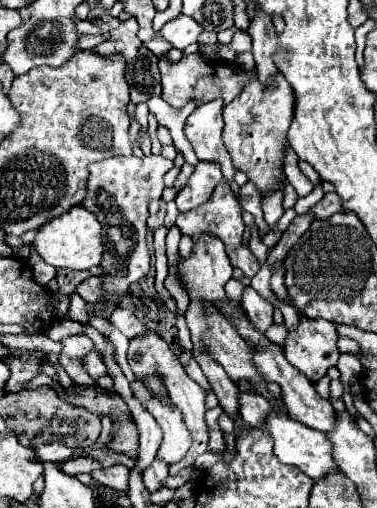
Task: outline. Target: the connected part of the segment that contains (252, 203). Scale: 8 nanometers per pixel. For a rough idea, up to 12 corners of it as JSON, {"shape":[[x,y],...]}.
{"shape":[[241,187],[241,207],[255,217],[259,237],[269,227],[263,219],[259,189]]}

